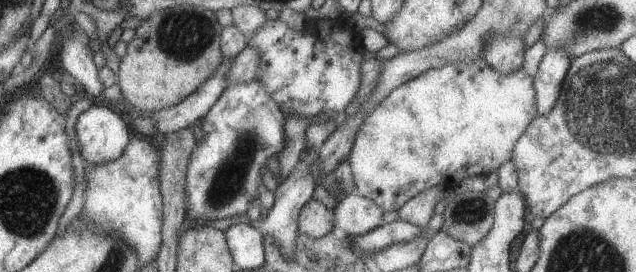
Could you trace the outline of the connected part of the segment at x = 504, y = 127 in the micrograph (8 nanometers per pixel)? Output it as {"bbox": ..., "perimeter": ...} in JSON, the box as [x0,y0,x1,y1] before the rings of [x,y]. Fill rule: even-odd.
{"bbox":[348,57,538,212],"perimeter":[[[483,57],[482,60],[469,60],[464,64],[449,64],[436,70],[429,70],[423,75],[417,76],[415,79],[394,89],[391,95],[388,95],[376,108],[372,109],[365,118],[364,124],[360,127],[356,135],[353,149],[348,160],[354,179],[354,187],[356,187],[356,194],[370,199],[385,212],[399,212],[400,207],[403,207],[404,203],[407,203],[422,191],[438,185],[448,185],[448,187],[450,187],[450,185],[461,183],[461,181],[467,177],[486,177],[492,171],[497,171],[500,165],[504,165],[506,161],[511,160],[518,139],[522,138],[524,131],[527,131],[528,125],[530,125],[538,115],[533,77],[528,75],[523,67],[519,71],[510,74],[500,74],[498,71],[495,71],[494,68],[489,67]]]}

